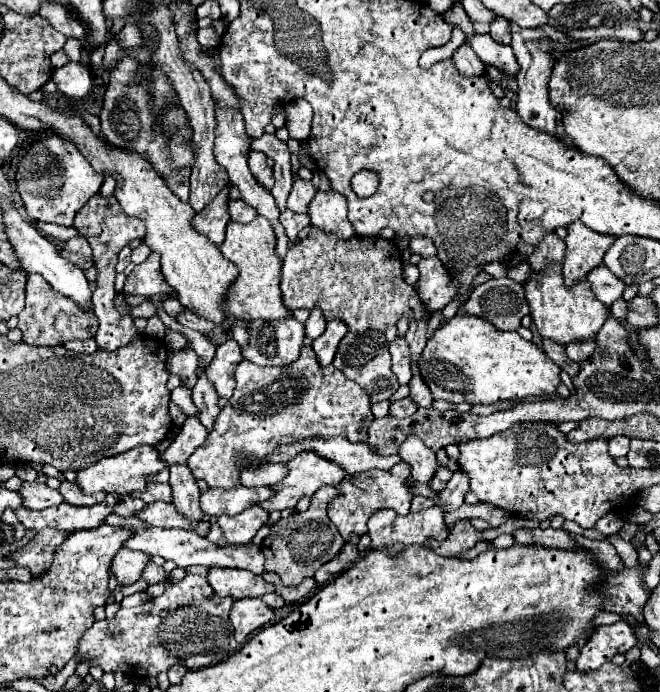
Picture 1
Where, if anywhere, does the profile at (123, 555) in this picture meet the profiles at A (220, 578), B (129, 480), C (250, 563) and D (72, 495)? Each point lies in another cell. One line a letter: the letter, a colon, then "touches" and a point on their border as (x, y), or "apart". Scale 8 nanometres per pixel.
A: apart
B: apart
C: touches (138, 550)
D: apart

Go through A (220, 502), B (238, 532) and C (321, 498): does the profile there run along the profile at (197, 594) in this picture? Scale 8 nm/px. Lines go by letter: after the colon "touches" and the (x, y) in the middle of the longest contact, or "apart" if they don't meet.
A: apart
B: apart
C: apart

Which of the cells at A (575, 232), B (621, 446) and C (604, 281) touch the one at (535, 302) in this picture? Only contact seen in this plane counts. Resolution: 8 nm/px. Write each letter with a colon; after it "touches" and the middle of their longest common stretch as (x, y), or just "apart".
A: touches (563, 280)
B: apart
C: touches (595, 294)

